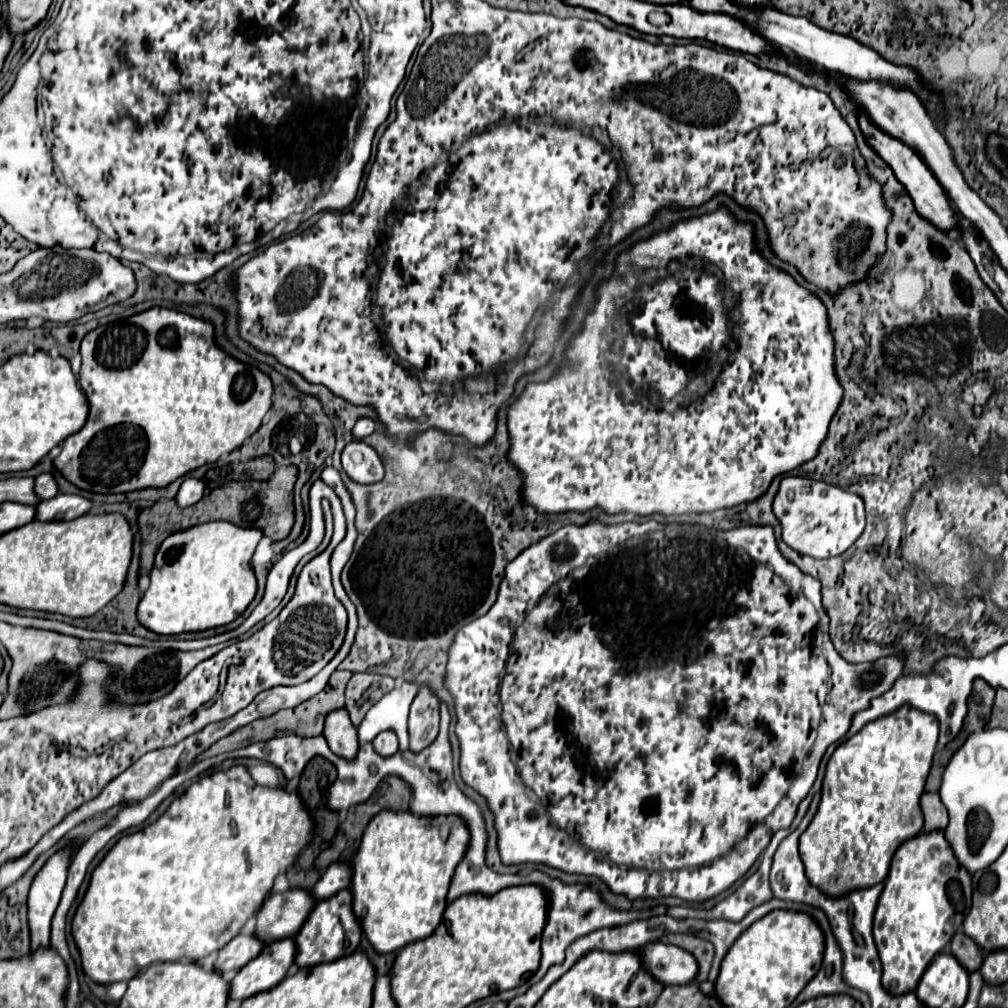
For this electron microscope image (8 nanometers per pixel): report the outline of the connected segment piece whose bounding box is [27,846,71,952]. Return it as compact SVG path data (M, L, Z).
M65 846L45 862L45 866L37 872L31 884L27 898L31 952L49 946L49 926L65 886L69 864L71 864L71 846Z

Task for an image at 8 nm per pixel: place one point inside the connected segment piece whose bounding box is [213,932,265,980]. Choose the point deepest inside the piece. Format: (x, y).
(244, 947)

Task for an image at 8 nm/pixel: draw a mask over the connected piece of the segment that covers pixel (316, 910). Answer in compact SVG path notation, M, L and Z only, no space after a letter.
M341 890L339 894L317 902L313 906L313 910L309 912L301 930L295 934L295 942L297 942L295 964L299 968L339 960L343 956L353 954L357 950L359 942L361 942L361 928L357 924L357 918L353 914L353 910L351 910L351 892Z

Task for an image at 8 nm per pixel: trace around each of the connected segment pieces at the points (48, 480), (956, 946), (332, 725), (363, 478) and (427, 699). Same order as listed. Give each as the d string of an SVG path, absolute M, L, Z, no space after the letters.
M41 474L35 478L35 494L39 500L49 500L57 496L57 484L51 474Z
M957 932L951 940L951 954L959 960L961 966L965 966L965 970L969 972L975 972L979 970L981 966L981 960L983 960L983 952L981 948L969 938L965 936L963 932Z
M335 710L325 718L325 732L323 732L329 748L345 758L353 760L357 756L359 740L357 740L357 730L349 720L347 710Z
M363 442L347 444L341 454L341 464L347 476L357 484L375 484L383 480L383 464L379 454Z
M421 688L409 712L409 750L421 752L437 738L437 732L439 700L427 688Z

